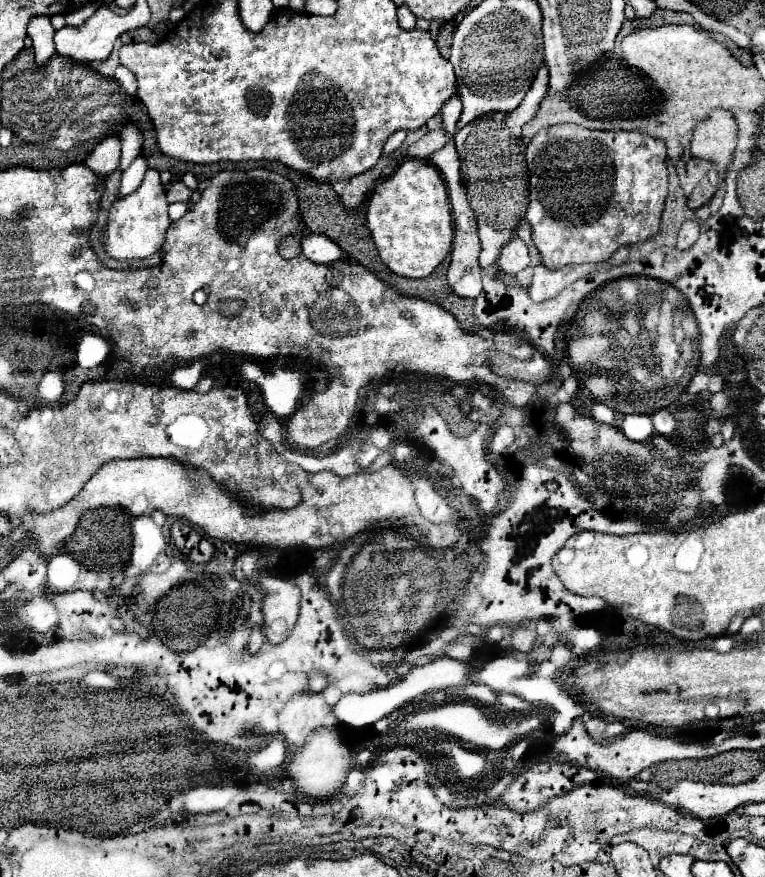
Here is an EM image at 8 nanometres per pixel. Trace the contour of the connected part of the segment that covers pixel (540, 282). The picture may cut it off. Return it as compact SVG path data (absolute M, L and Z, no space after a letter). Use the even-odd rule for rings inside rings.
M558 124L540 130L530 140L526 146L526 164L530 176L530 206L526 210L526 220L532 224L532 240L542 254L542 264L534 268L534 280L528 288L536 302L558 296L558 292L562 292L568 284L594 272L598 262L608 260L610 256L612 258L606 266L624 264L630 254L628 246L654 236L660 228L660 216L668 192L668 168L666 148L652 136L648 138L642 132L600 132L576 124Z

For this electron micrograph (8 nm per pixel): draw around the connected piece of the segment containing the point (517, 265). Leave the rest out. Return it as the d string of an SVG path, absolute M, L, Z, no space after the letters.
M512 238L504 248L498 258L498 270L504 274L516 274L528 266L528 246L524 244L522 238Z

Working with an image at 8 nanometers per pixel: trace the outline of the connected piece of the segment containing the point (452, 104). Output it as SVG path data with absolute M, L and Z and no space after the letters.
M454 92L454 94L442 104L442 108L440 108L442 130L446 130L446 132L454 132L456 122L458 122L458 118L460 118L460 108L462 108L460 98L458 98L458 94Z

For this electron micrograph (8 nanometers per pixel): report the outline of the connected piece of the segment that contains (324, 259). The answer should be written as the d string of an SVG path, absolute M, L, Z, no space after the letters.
M312 232L302 238L302 252L316 264L330 264L344 258L344 252L340 252L340 248L332 240L328 240L328 236Z

